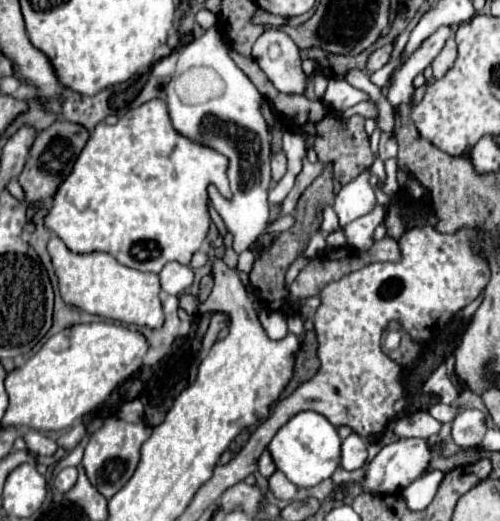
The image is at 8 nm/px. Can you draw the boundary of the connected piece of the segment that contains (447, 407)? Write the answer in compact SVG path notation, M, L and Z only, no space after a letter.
M438 402L436 406L430 408L430 414L432 414L436 420L444 422L444 424L446 424L446 422L452 422L458 412L460 412L458 406L454 406L454 404L442 404L442 402Z

